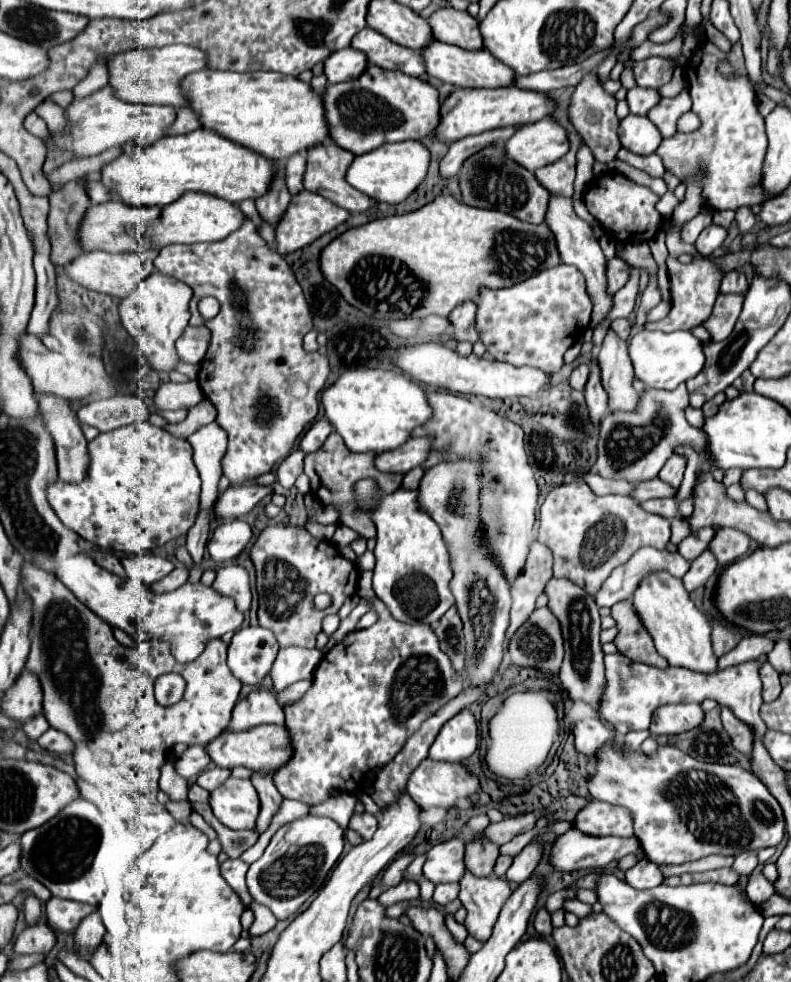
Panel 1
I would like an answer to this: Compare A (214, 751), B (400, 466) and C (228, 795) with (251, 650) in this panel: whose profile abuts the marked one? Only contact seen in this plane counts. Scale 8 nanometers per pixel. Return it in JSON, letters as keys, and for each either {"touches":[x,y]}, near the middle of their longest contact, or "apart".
{"A":"apart","B":"apart","C":"apart"}

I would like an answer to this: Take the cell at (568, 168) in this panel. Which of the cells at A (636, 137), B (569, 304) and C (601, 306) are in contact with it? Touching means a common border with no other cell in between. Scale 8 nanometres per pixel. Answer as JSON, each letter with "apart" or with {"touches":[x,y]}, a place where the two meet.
{"A":"apart","B":"apart","C":{"touches":[561,196]}}

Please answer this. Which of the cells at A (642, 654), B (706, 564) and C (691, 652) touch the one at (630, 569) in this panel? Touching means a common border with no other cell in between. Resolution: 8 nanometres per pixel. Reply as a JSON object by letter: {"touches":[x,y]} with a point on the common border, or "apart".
{"A":{"touches":[619,602]},"B":{"touches":[687,569]},"C":{"touches":[651,573]}}

